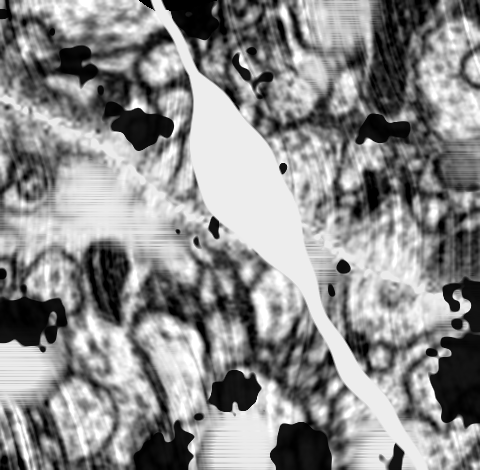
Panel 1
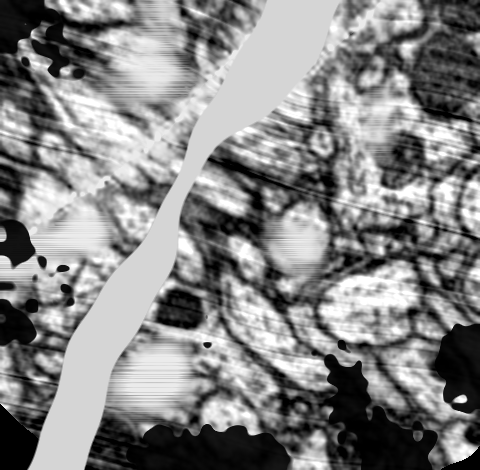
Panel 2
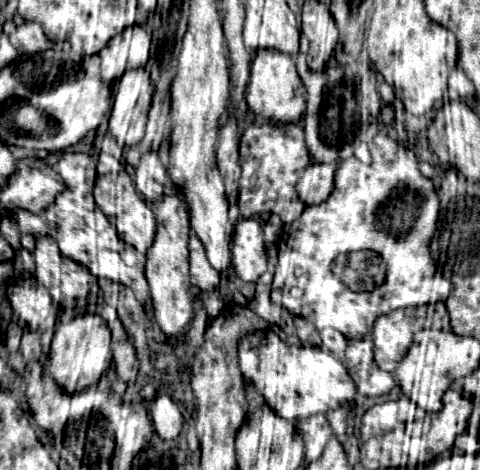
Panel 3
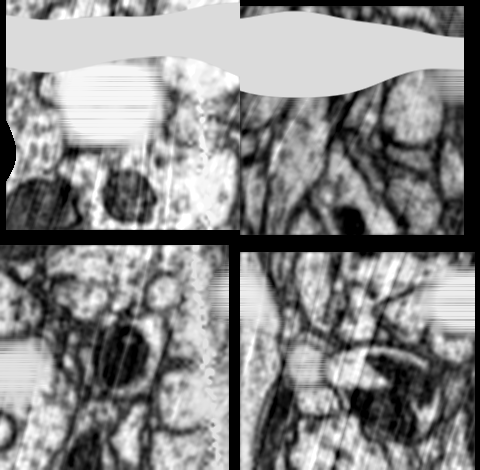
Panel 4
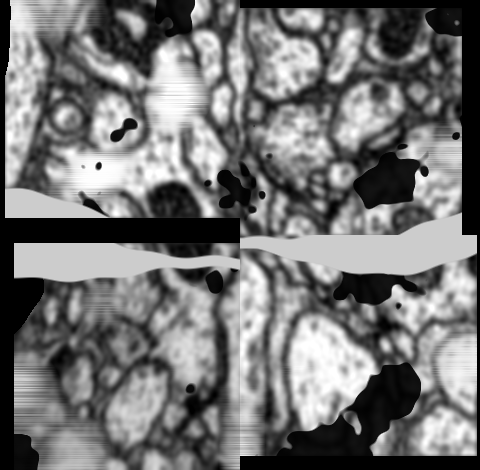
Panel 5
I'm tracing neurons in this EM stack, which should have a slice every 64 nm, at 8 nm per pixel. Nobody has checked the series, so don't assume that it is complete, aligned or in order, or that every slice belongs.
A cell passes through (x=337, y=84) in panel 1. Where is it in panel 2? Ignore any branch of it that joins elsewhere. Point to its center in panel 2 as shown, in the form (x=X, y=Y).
(x=176, y=26)

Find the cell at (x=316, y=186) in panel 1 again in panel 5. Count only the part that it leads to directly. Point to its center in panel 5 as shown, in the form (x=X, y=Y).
(x=289, y=142)

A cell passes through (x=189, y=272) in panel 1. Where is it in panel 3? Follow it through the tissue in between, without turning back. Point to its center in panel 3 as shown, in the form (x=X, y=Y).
(x=204, y=277)

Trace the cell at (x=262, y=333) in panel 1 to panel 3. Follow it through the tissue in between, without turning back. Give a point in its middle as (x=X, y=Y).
(x=248, y=249)

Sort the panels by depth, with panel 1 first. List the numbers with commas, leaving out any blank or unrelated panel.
1, 5, 2, 4, 3

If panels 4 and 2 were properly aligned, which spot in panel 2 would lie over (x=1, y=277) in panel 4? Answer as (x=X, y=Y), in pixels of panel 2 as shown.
(x=416, y=17)

